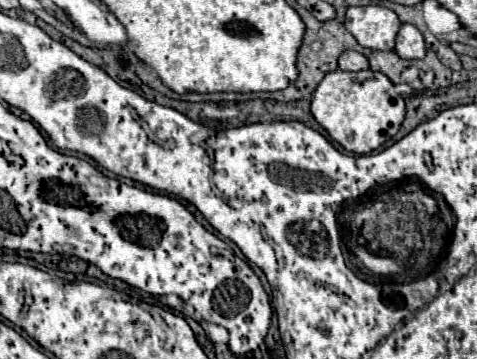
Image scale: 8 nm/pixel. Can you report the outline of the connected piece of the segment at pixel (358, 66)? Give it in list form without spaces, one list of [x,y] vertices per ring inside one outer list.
[[[344,51],[338,59],[338,67],[342,71],[362,71],[362,69],[368,69],[368,61],[362,53],[356,53],[356,51]]]

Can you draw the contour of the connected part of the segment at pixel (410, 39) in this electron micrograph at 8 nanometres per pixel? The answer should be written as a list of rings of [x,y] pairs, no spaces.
[[[404,23],[396,35],[394,53],[402,59],[422,59],[426,55],[426,45],[424,45],[422,33],[414,25]]]

